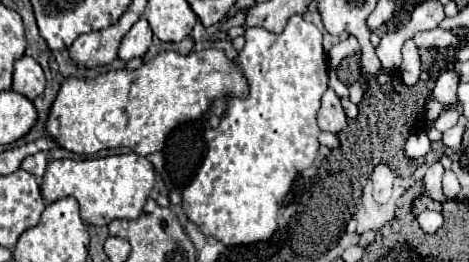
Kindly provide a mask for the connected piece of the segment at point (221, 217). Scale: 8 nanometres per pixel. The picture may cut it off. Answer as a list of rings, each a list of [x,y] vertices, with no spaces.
[[[293,16],[281,34],[273,34],[265,28],[247,28],[245,40],[245,48],[239,52],[237,62],[251,86],[249,96],[231,98],[231,106],[221,118],[221,124],[203,132],[207,154],[193,180],[181,190],[181,206],[187,218],[205,236],[213,236],[227,246],[269,240],[277,230],[277,214],[293,180],[309,168],[319,154],[317,138],[321,130],[315,116],[321,106],[321,96],[327,90],[327,54],[323,50],[321,32],[315,24],[305,22],[301,16]]]

